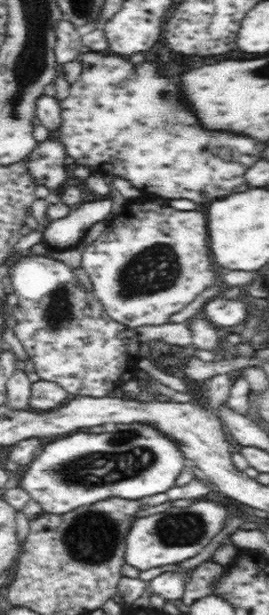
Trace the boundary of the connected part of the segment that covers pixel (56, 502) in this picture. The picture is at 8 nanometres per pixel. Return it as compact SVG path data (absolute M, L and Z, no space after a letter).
M120 424L108 433L74 433L48 443L29 463L18 485L41 505L43 513L62 516L112 495L136 501L172 489L186 466L182 463L187 463L182 454L175 442L152 424Z

